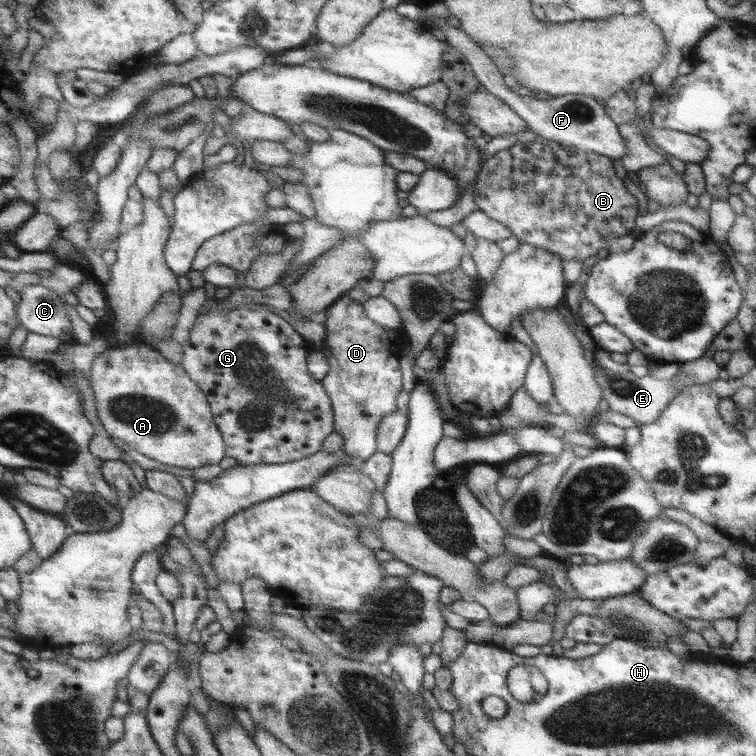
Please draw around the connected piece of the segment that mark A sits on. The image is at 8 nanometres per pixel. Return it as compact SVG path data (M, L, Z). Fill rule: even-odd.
M145 341L108 348L91 363L91 388L98 416L110 436L124 441L132 450L149 459L182 469L219 465L228 456L227 444L216 424L208 394L189 376L183 365L173 364Z

